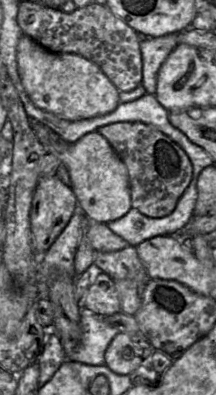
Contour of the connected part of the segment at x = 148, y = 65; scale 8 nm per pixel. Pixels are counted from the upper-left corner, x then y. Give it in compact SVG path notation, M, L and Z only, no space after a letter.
M171 33L140 41L143 63L142 85L148 94L155 95L159 70L176 45L178 45L178 33Z

